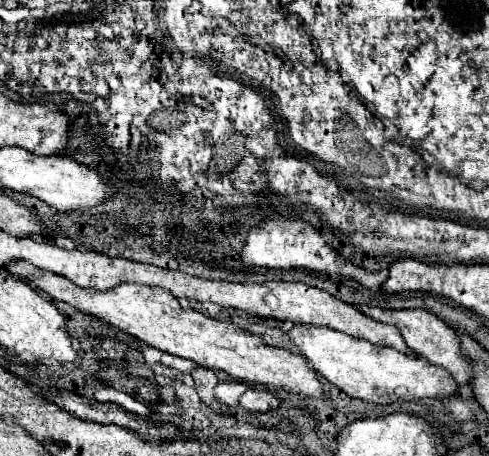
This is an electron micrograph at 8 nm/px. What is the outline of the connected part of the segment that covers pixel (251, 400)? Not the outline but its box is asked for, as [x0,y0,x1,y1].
[240,388,280,412]

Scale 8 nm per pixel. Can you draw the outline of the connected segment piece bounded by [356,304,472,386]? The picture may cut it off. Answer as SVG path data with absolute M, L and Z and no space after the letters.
M358 304L356 308L358 308L360 312L364 312L366 316L374 318L374 320L382 320L384 324L392 324L392 326L396 326L396 328L400 330L400 334L402 334L406 346L408 346L414 354L426 358L426 360L432 362L432 364L438 364L438 366L446 368L446 370L452 374L452 378L454 378L460 386L470 384L470 378L472 378L472 376L470 376L470 374L472 374L472 364L462 356L458 336L454 334L454 330L452 330L448 324L444 324L440 318L436 318L436 316L430 314L428 310L422 310L422 308L384 310L384 308L366 306L366 304Z

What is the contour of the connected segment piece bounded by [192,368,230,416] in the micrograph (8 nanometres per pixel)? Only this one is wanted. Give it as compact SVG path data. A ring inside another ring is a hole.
M198 368L198 370L192 372L192 378L194 378L194 384L196 384L198 396L200 396L214 412L218 412L218 414L222 414L222 416L230 416L230 408L214 398L214 386L218 384L216 374L214 374L212 370L208 370L208 368Z

